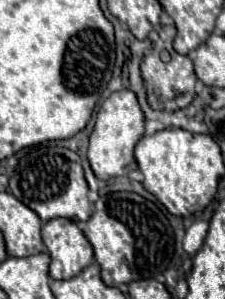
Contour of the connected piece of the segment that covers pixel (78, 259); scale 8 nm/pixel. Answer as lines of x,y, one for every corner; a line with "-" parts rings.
54,218
42,224
42,240
50,250
50,276
56,280
74,278
94,262
94,250
76,222

